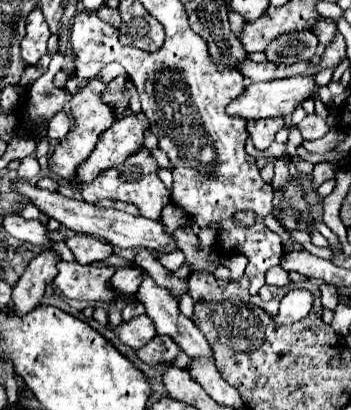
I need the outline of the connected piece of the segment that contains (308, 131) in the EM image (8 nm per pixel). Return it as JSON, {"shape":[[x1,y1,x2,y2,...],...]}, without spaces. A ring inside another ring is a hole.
{"shape":[[314,113,314,115,306,115,304,121,300,121,298,131,300,131,302,139,312,141,312,139,320,139,320,137,324,137,324,135,330,131,330,125,326,123,324,117,320,117,320,115]]}

